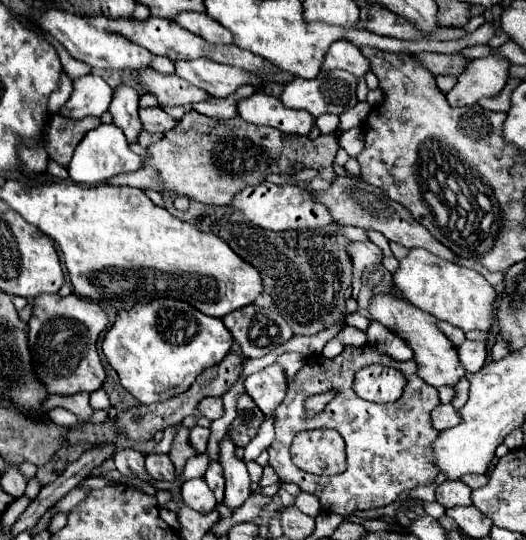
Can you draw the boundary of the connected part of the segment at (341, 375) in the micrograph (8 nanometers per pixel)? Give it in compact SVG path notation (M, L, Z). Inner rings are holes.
M370 345L364 347L344 347L344 351L334 357L326 359L322 355L312 355L306 359L306 365L302 367L302 373L294 377L294 381L288 383L288 391L280 407L274 411L274 429L276 439L268 447L270 465L278 473L282 483L296 483L302 491L314 493L320 501L320 507L328 509L330 513L350 517L354 511L368 511L378 509L384 505L390 505L402 497L408 497L414 487L430 485L438 469L430 463L430 445L438 437L438 431L430 425L430 411L438 405L438 391L430 385L426 385L416 375L416 361L394 361L392 357L386 357L384 353L378 353L378 349L370 349ZM382 363L400 369L408 377L408 385L404 387L404 395L394 403L370 403L360 399L352 391L354 373L366 365ZM334 391L334 399L326 405L326 409L312 417L304 417L304 401L310 395ZM306 429L336 429L344 443L346 443L346 455L348 455L348 469L334 477L318 477L300 471L292 459L290 459L290 443L296 437L296 433Z

